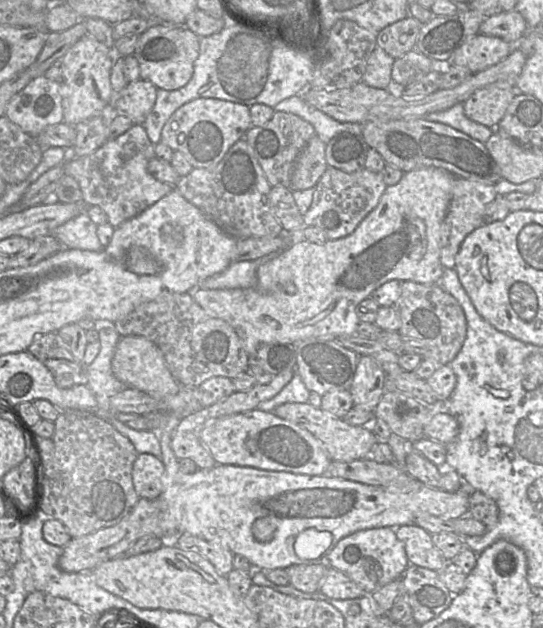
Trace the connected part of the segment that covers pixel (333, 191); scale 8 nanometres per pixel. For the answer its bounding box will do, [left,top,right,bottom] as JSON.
[303,167,386,240]

